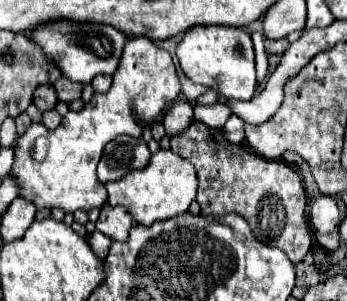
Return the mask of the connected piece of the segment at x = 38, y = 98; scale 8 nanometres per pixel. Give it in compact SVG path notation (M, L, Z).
M41 85L35 89L33 93L33 105L39 109L39 111L51 111L55 105L57 105L57 95L53 91L51 85Z

